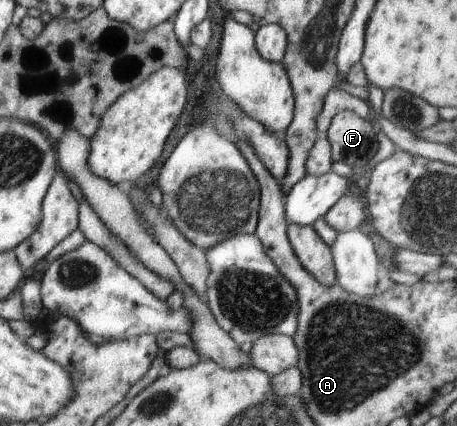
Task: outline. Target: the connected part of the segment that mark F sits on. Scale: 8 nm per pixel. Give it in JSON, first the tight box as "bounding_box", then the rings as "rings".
{"bounding_box":[326,110,379,168],"rings":[[[341,110],[334,115],[326,135],[331,144],[333,163],[346,163],[351,168],[365,167],[379,151],[372,123],[351,110]]]}

